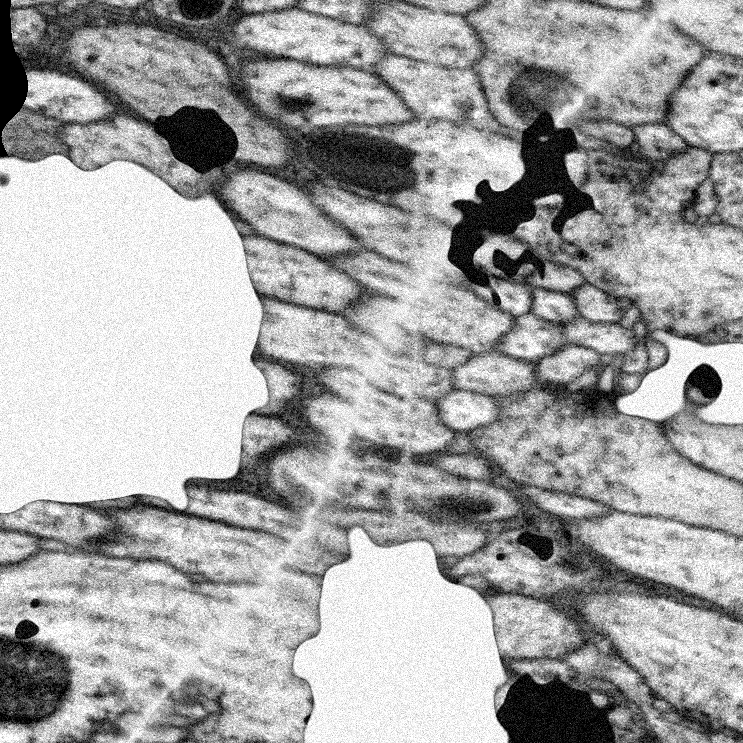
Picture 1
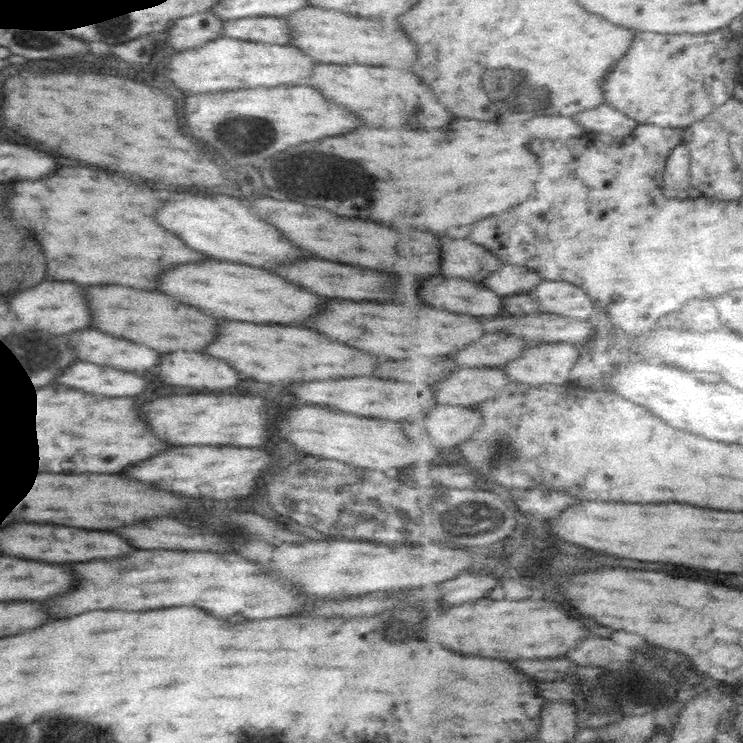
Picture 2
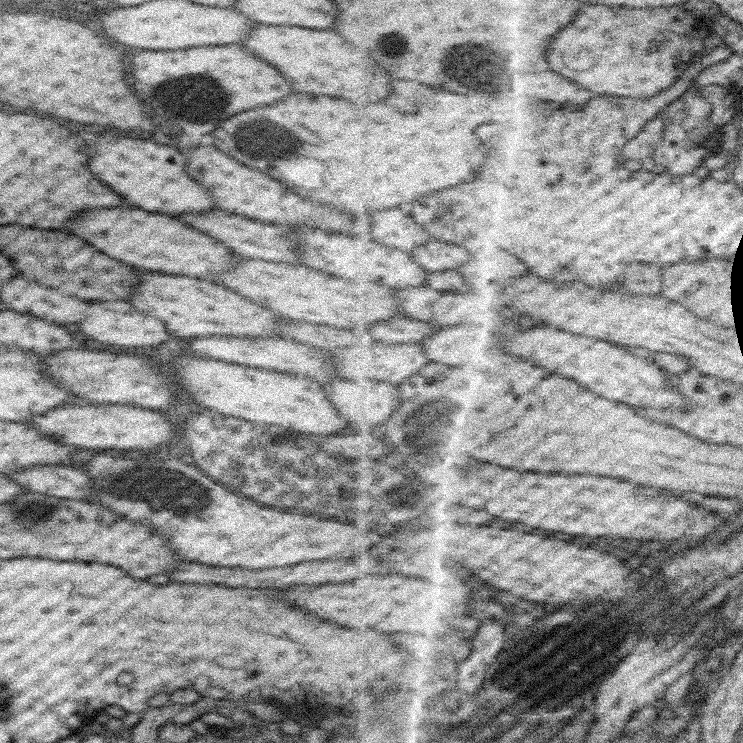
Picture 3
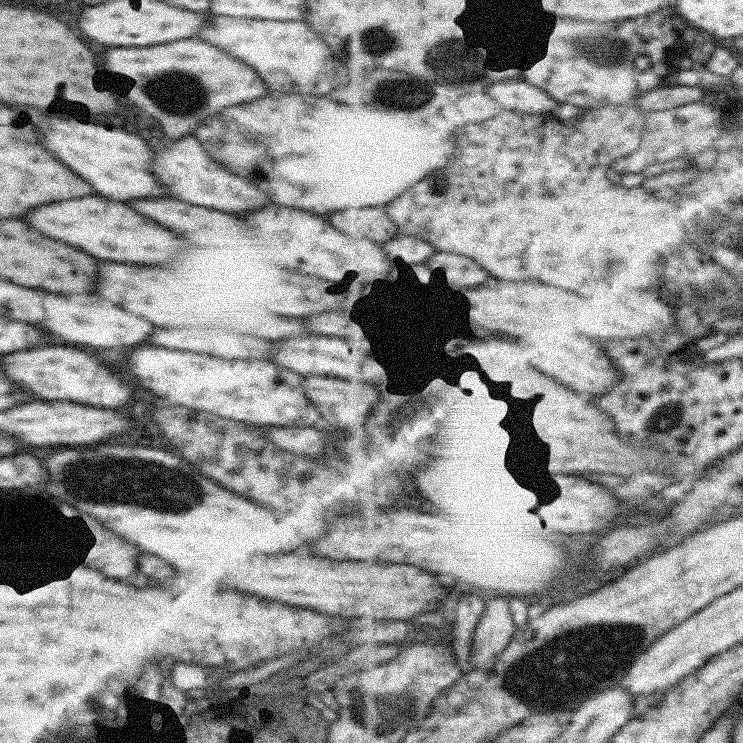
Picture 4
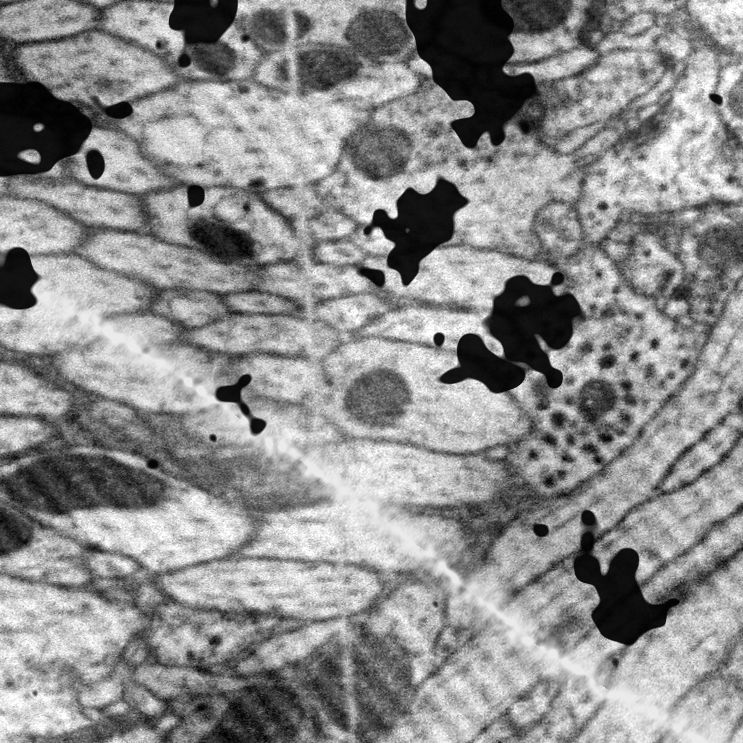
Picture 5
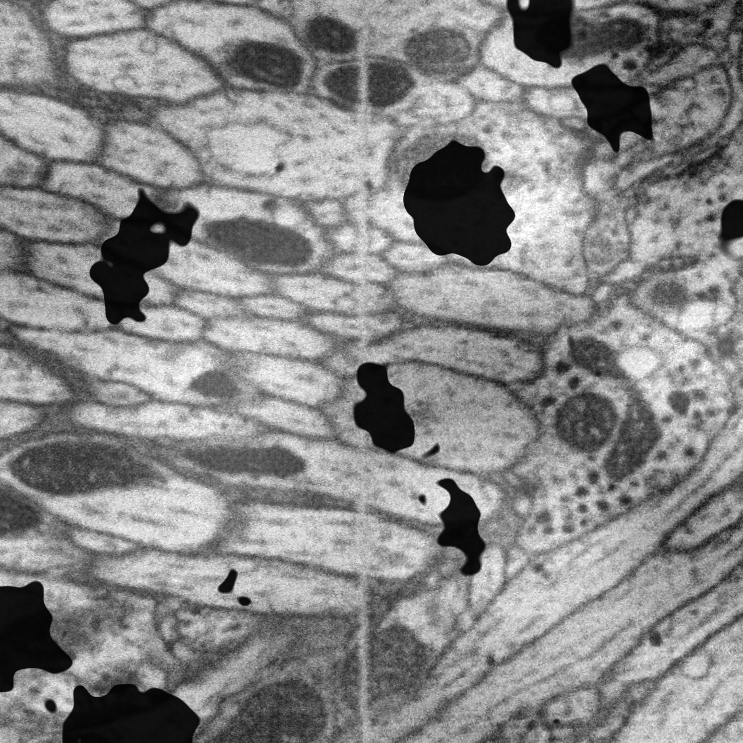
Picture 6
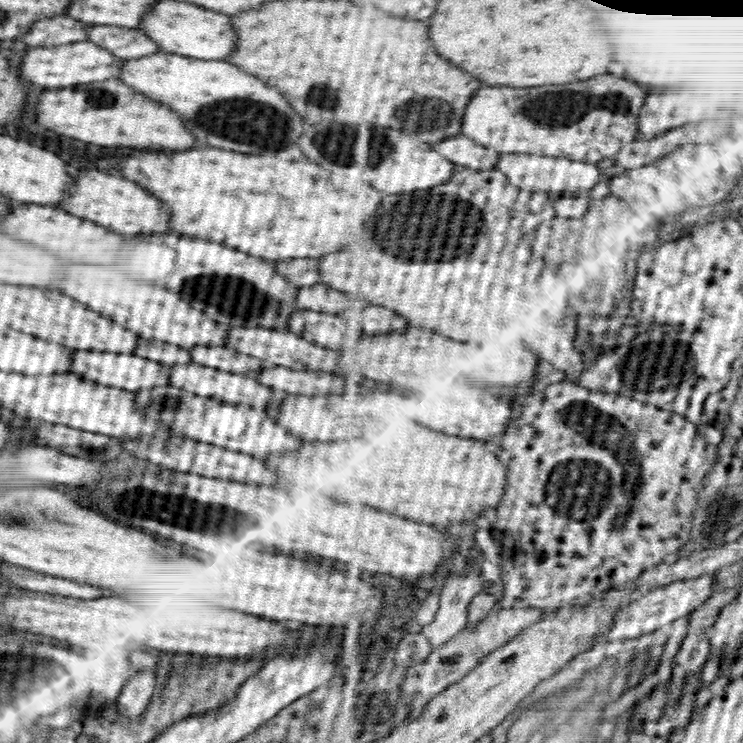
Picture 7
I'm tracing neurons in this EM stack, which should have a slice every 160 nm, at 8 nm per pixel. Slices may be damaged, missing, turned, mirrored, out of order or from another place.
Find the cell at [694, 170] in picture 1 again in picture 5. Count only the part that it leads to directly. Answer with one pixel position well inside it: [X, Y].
[458, 165]

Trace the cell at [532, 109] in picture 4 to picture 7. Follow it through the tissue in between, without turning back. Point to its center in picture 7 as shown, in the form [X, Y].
[463, 152]

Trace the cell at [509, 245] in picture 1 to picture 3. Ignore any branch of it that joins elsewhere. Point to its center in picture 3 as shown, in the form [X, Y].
[398, 229]

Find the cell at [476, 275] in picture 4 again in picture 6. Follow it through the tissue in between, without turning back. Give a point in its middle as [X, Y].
[409, 258]

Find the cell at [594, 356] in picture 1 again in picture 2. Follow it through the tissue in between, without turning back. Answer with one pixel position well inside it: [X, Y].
[542, 364]

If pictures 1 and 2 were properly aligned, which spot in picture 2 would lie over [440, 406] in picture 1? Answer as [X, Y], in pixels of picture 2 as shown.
[448, 425]

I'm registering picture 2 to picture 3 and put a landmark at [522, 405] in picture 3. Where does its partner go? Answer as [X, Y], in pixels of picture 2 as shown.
[578, 437]

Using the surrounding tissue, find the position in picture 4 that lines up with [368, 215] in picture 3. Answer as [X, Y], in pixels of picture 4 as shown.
[362, 213]

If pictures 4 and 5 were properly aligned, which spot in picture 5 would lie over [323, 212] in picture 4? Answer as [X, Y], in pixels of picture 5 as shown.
[268, 194]

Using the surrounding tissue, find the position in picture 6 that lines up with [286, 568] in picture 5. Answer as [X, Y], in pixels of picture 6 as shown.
[309, 570]

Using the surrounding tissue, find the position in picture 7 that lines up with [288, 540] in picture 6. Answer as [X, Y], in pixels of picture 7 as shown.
[279, 592]

